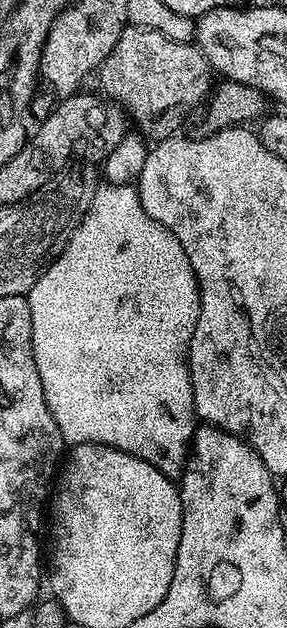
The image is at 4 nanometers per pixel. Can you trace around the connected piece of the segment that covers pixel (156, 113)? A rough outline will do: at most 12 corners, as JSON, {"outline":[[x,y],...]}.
{"outline":[[125,27],[103,95],[144,132],[203,105],[213,69],[195,43]]}

